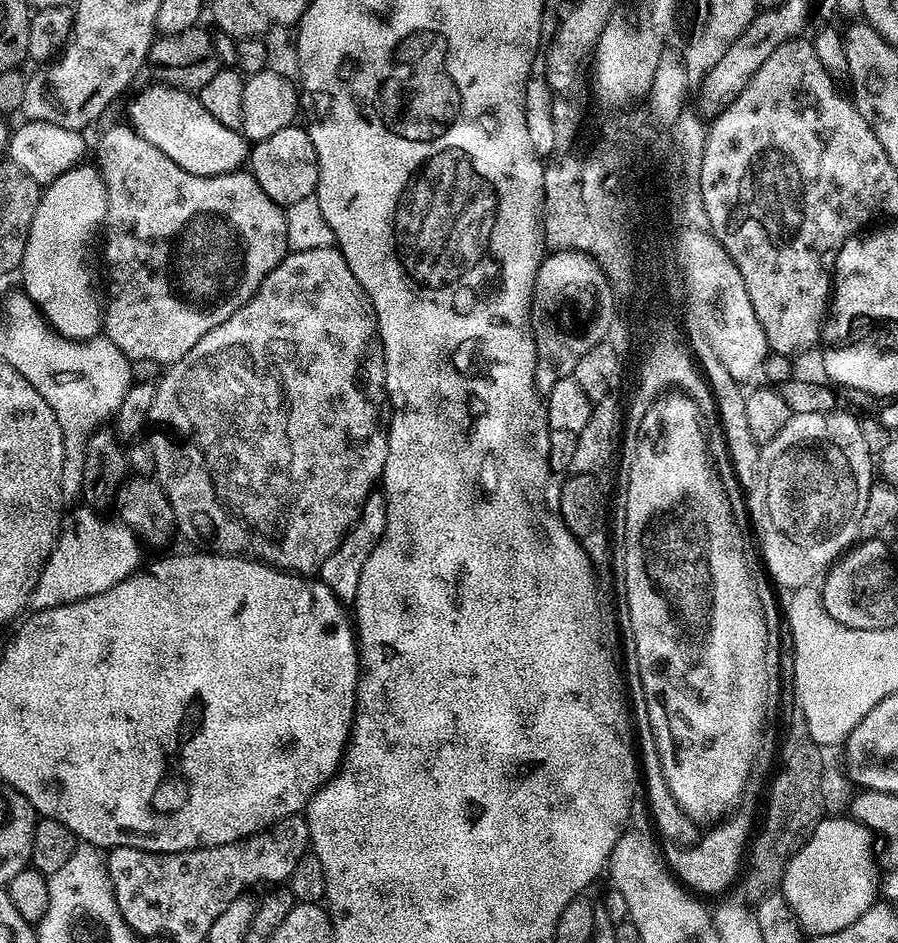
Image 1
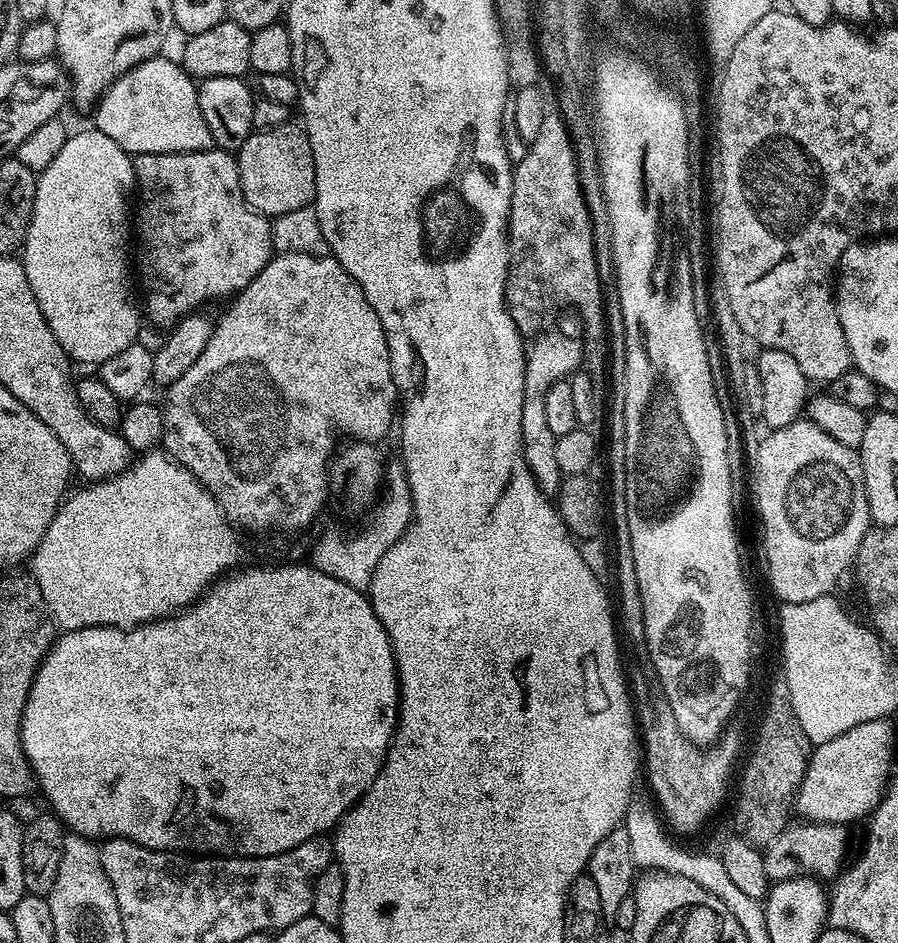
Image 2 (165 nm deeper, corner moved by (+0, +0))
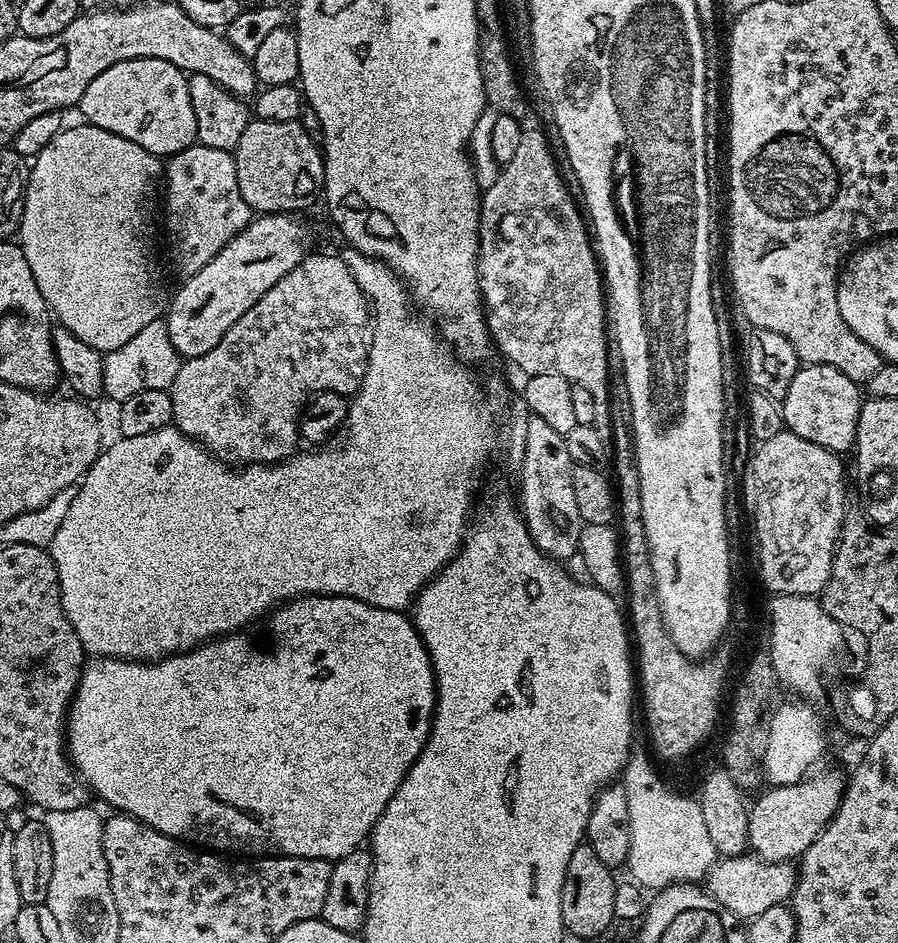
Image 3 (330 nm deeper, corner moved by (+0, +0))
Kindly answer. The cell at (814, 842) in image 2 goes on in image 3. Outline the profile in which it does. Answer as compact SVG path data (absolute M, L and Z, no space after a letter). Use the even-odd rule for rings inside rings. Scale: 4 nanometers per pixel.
M755 854L743 856L725 856L717 859L706 877L706 890L730 914L742 922L752 920L758 914L770 910L770 906L788 904L792 891L796 889L797 869L789 861L770 862Z

